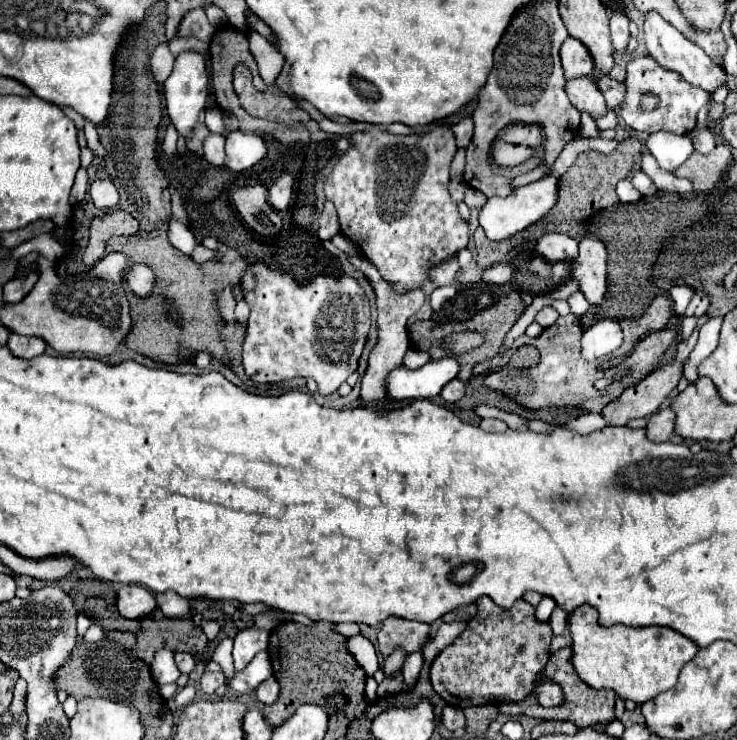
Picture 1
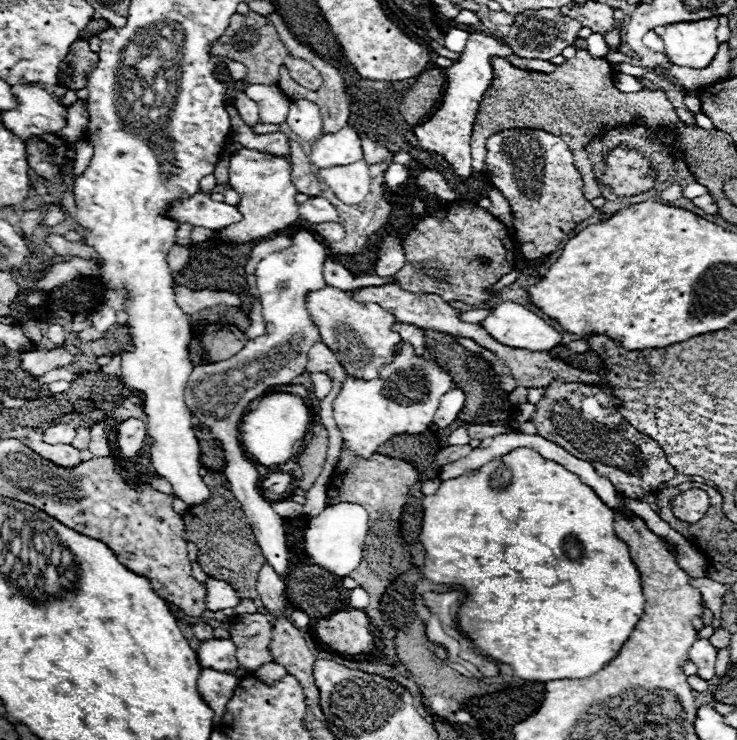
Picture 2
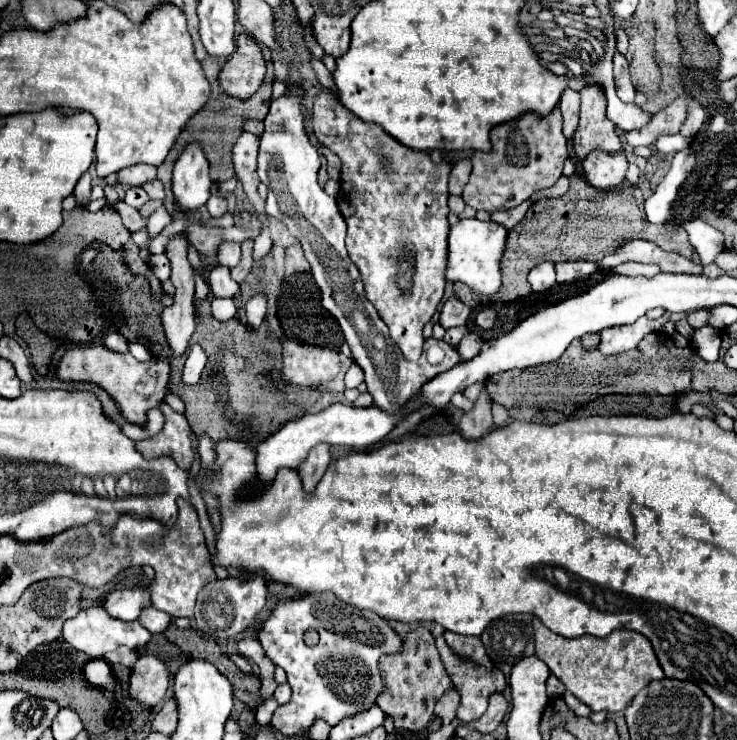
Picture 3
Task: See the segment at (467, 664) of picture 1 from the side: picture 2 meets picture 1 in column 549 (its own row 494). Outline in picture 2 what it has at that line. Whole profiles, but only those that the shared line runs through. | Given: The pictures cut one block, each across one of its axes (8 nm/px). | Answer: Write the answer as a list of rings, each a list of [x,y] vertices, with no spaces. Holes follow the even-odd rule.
[[[554,380],[546,386],[530,422],[536,426],[540,436],[554,440],[572,456],[590,462],[594,470],[608,478],[624,496],[636,500],[642,500],[648,494],[656,496],[660,494],[660,486],[676,476],[676,468],[668,464],[664,452],[650,436],[626,422],[626,418],[618,412],[620,406],[622,400],[618,400],[610,388]],[[692,490],[692,492],[680,494],[672,500],[672,512],[674,512],[674,516],[678,516],[678,520],[686,520],[690,524],[690,522],[702,520],[702,516],[708,510],[708,504],[710,504],[710,500],[704,490]]]

